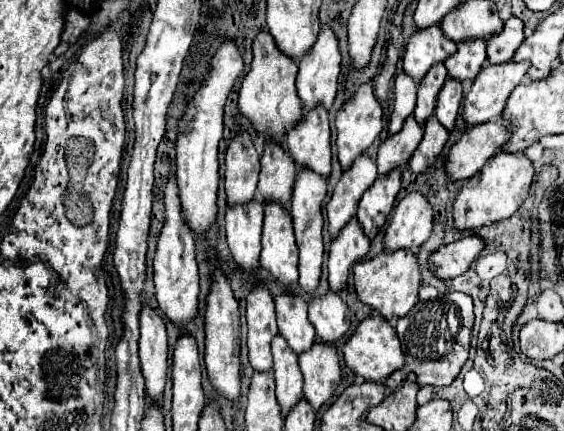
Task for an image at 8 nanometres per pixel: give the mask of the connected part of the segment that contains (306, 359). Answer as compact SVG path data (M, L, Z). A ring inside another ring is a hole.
M316 340L308 352L298 356L300 370L304 374L304 396L318 410L334 394L340 382L340 362L336 348Z

